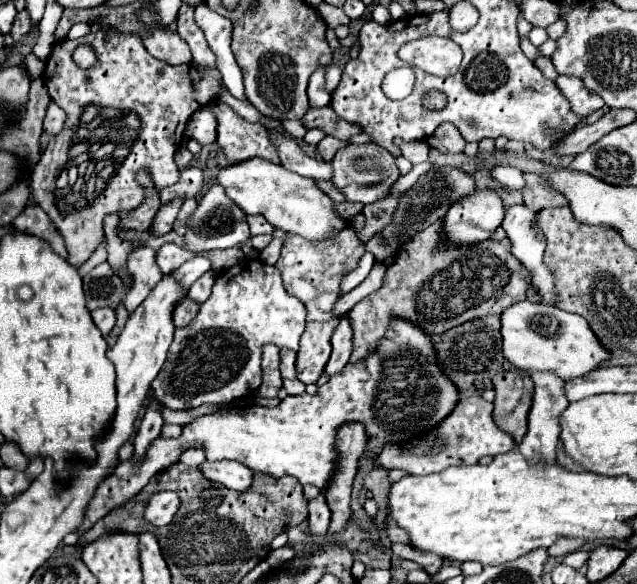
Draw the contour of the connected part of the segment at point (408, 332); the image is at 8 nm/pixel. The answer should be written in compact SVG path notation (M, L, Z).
M398 319L390 329L390 335L382 341L382 347L378 347L370 359L364 359L354 367L346 365L342 373L318 387L316 395L288 395L274 409L252 405L246 411L196 417L192 423L182 425L180 437L154 439L140 463L134 457L120 461L114 473L102 481L94 499L86 507L86 517L78 533L88 531L110 509L134 497L152 475L176 463L180 453L190 447L202 447L208 461L234 459L254 473L260 471L270 477L292 475L300 483L312 483L324 489L334 471L334 435L342 423L366 423L372 451L378 453L382 443L402 443L402 439L410 439L414 431L434 427L442 415L450 413L450 407L454 407L456 401L458 393L454 391L454 383L450 383L434 363L430 337L422 335L418 327L410 327L410 323Z

